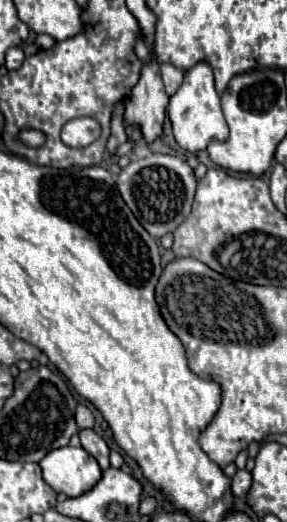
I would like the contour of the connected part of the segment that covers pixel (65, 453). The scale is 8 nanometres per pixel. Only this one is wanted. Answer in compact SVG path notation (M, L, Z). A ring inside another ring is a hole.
M82 446L56 448L40 460L40 466L46 484L70 498L90 492L102 478L98 462Z

